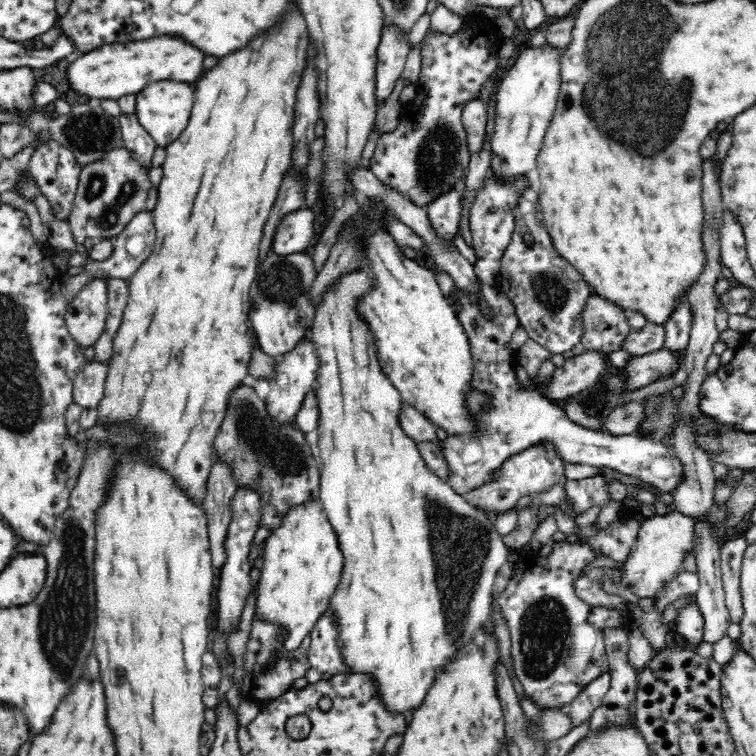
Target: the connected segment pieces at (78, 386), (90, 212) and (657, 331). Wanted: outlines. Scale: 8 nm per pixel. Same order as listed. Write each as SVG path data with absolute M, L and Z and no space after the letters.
M88 362L73 380L73 402L82 409L98 409L100 400L103 399L107 374L107 366L104 363Z
M125 146L108 151L94 162L79 164L78 184L74 193L67 222L72 228L74 241L84 244L88 239L113 240L132 221L135 214L145 210L145 202L152 184Z
M648 322L640 330L633 330L622 348L634 356L642 356L660 350L666 340L665 323Z

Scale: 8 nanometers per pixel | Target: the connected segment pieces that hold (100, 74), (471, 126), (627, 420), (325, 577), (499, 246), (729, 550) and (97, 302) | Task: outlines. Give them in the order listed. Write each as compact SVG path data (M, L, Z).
M152 38L152 40L115 42L87 53L78 54L66 68L66 76L74 94L82 94L99 101L117 101L122 96L140 92L148 82L178 80L194 82L200 76L200 50L194 50L178 38Z
M469 102L464 108L463 123L468 135L469 150L472 153L479 153L488 139L488 109L484 102Z
M640 402L626 404L614 412L610 412L604 419L605 429L614 436L624 436L637 433L640 426L648 418L646 405Z
M308 499L288 509L276 530L271 531L264 541L263 551L263 567L257 584L255 614L270 622L282 623L287 630L285 648L296 650L300 641L309 636L318 617L328 608L335 588L340 582L344 564L340 541L321 502Z
M487 177L484 180L484 188L478 190L476 202L472 206L470 228L474 253L476 253L476 259L473 262L474 273L477 274L479 283L482 285L493 287L498 281L502 258L510 245L514 231L514 217L511 210L517 203L521 191L530 184L529 178L524 178L515 185L504 185L503 182L495 182L493 178Z
M746 534L740 538L726 540L721 544L721 575L725 590L725 601L730 611L731 621L740 624L744 618L744 601L740 576L745 550L748 546Z
M94 278L67 304L65 325L80 348L94 346L104 332L109 308L108 289L104 278Z

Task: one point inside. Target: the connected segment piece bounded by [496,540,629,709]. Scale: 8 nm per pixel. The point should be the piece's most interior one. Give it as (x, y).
(557, 640)

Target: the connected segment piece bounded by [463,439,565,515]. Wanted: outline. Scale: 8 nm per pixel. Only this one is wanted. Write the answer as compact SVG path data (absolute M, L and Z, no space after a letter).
M544 439L504 460L482 488L472 490L470 494L464 494L463 498L478 509L485 512L497 512L499 515L514 509L521 497L544 492L549 486L558 482L560 477L564 476L564 464L564 459L554 439Z

